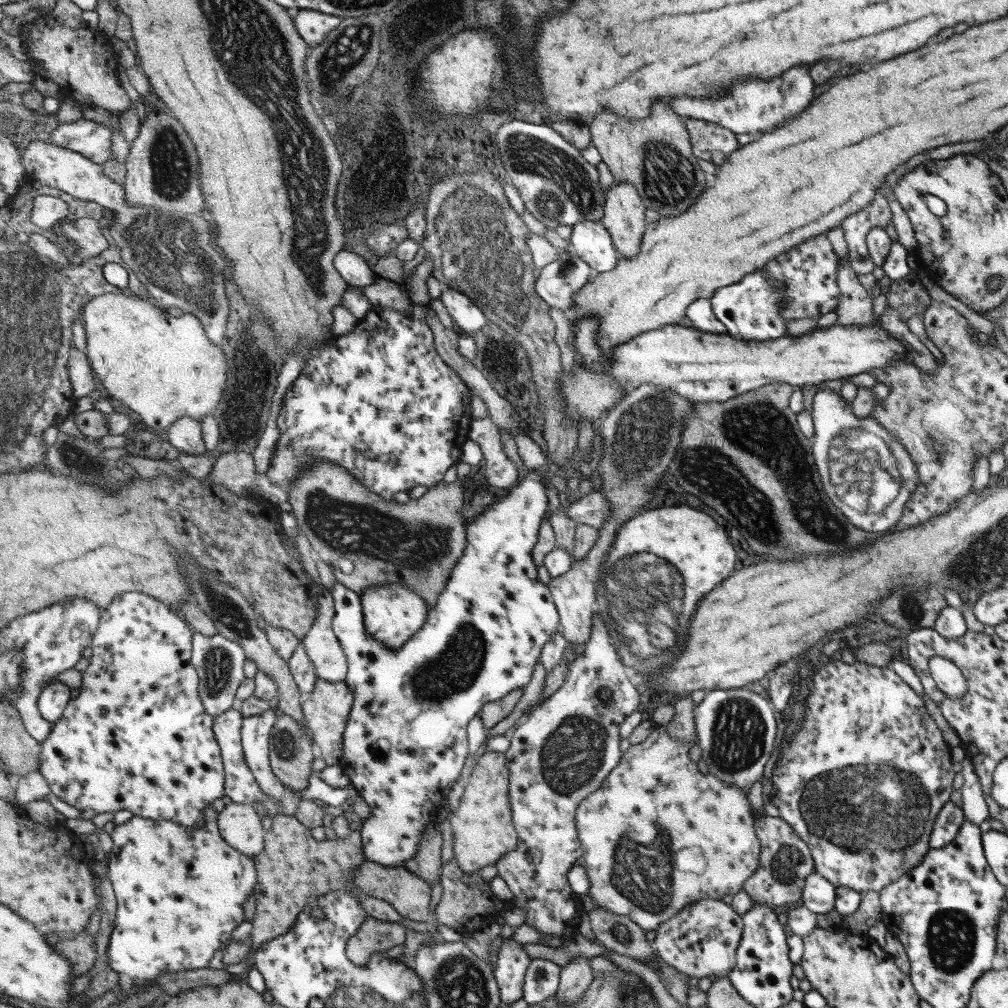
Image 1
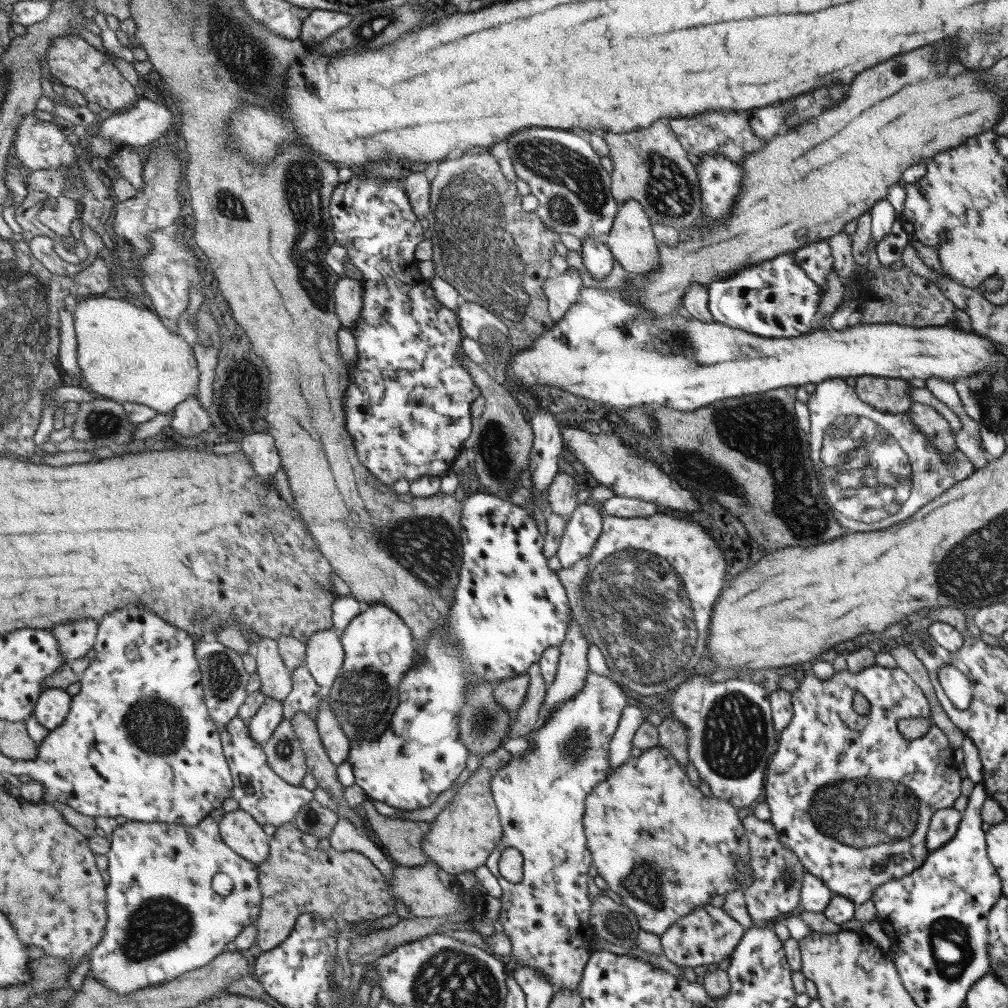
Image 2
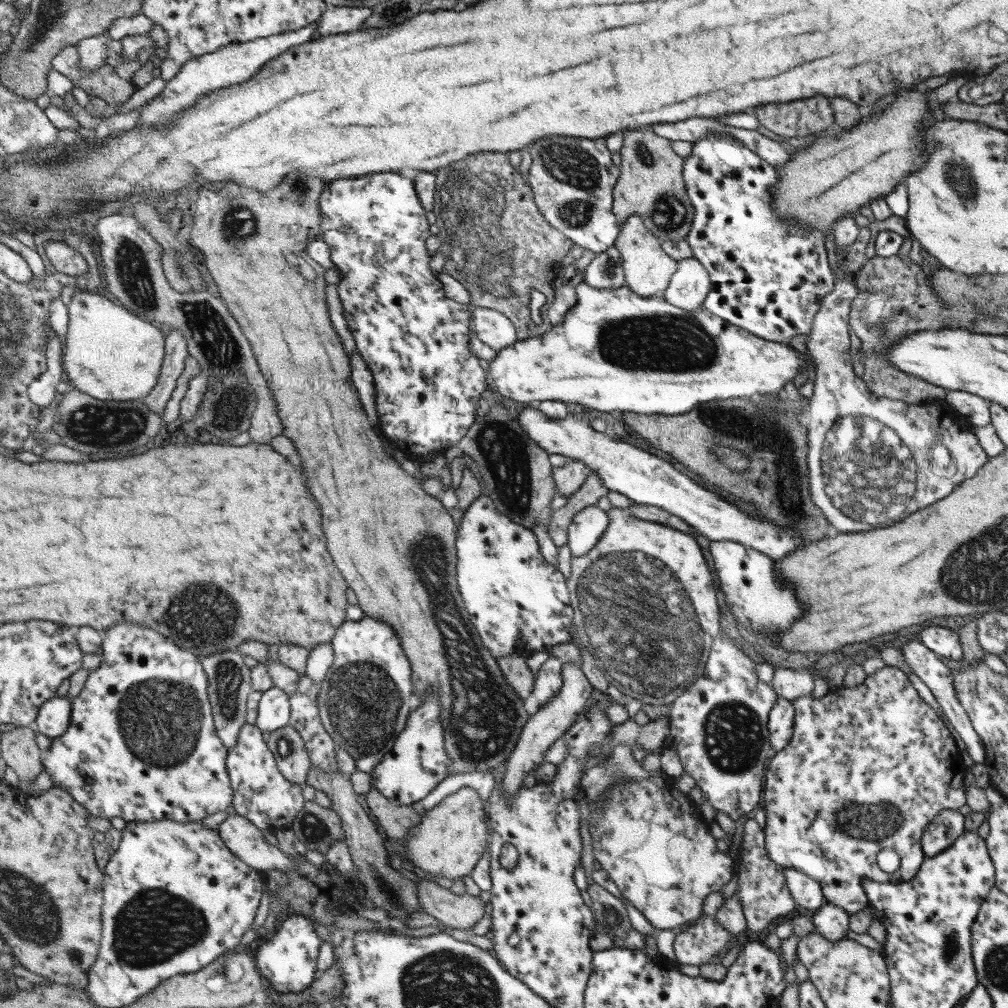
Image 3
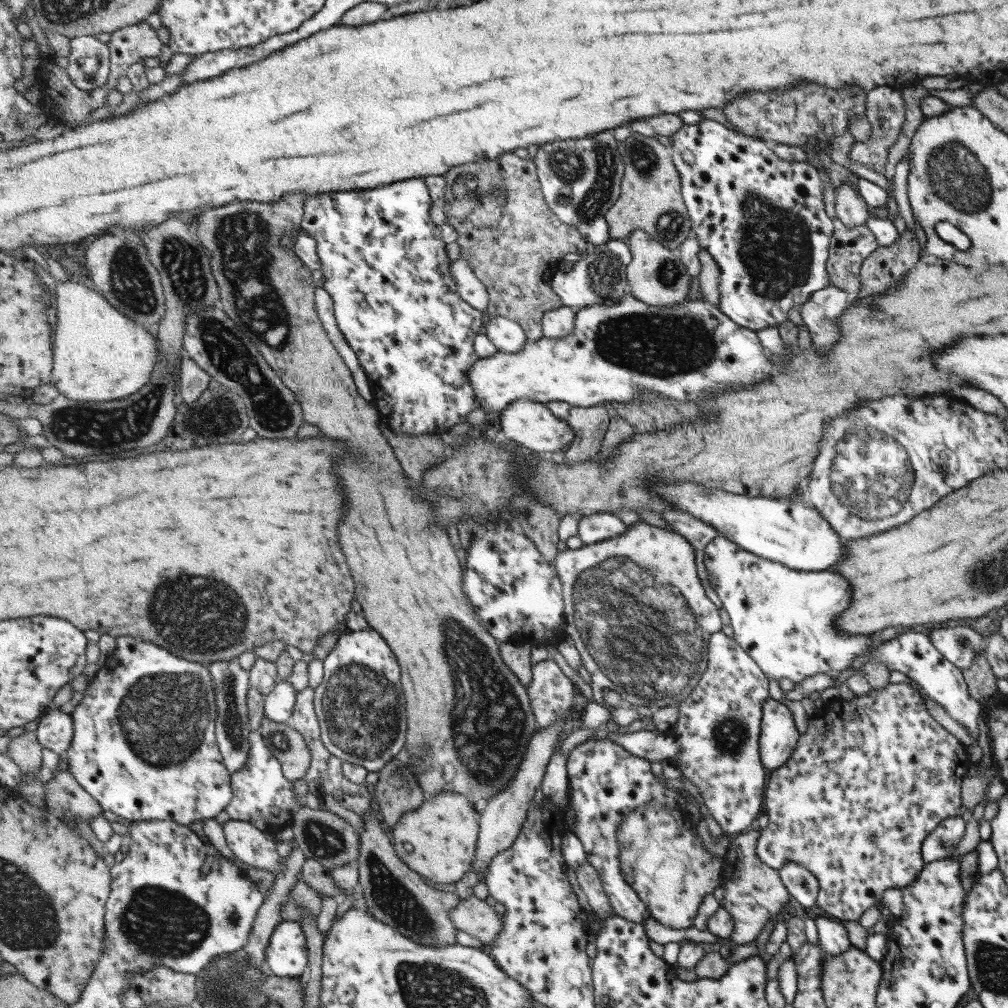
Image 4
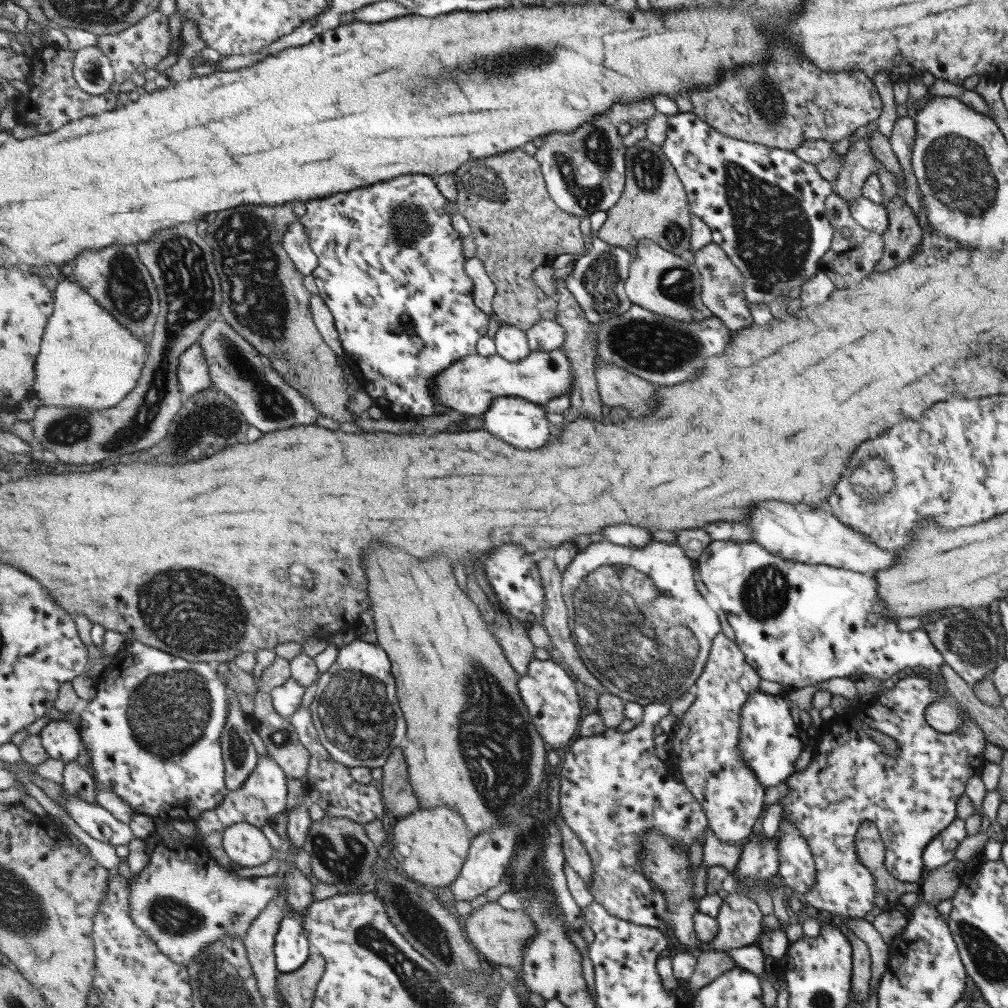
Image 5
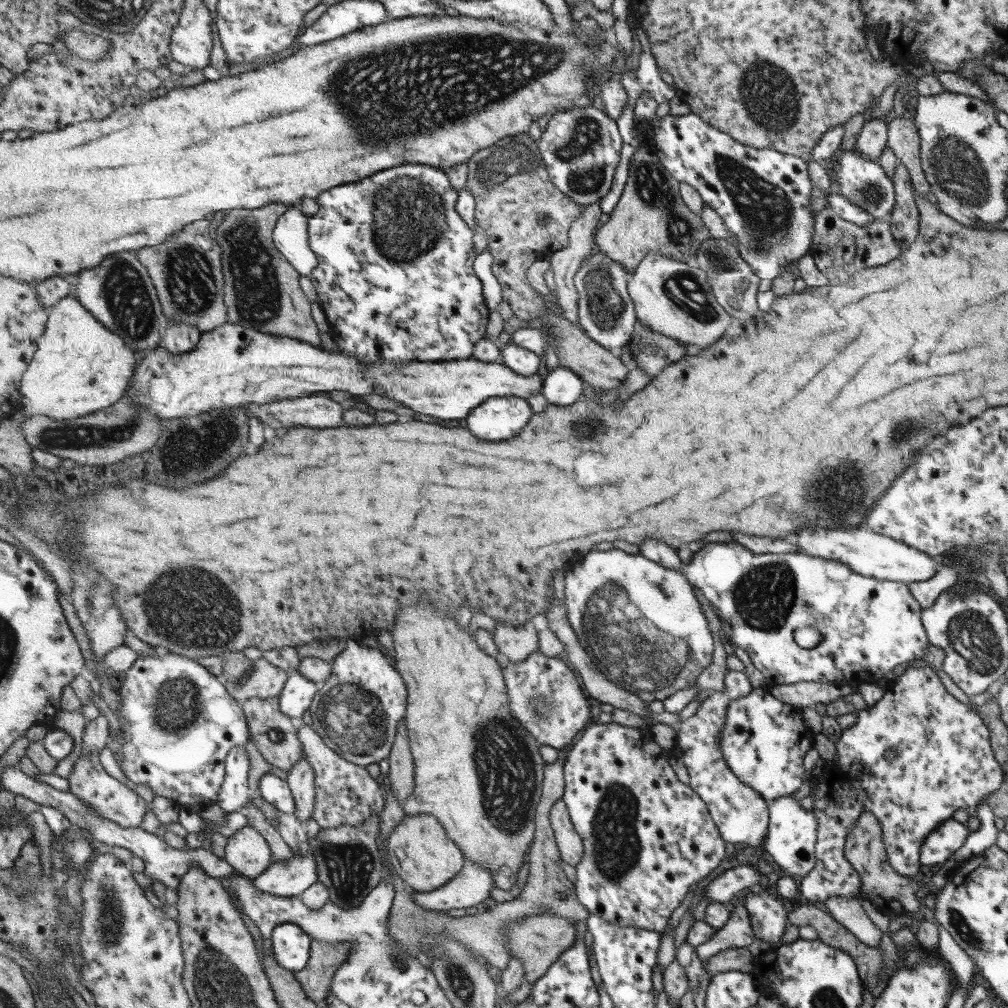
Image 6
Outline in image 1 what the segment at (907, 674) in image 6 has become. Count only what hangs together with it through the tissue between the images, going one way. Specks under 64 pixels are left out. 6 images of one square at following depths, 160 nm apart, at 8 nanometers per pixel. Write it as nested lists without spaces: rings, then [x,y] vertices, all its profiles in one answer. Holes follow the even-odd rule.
[[[832,657],[820,670],[811,676],[811,688],[809,696],[805,700],[805,711],[802,714],[803,722],[795,736],[782,746],[780,759],[774,766],[771,775],[771,796],[770,804],[777,807],[778,817],[782,818],[810,850],[814,871],[819,873],[827,882],[834,887],[848,888],[855,892],[874,890],[878,892],[890,881],[897,880],[907,871],[917,866],[928,847],[928,838],[934,818],[939,810],[950,800],[950,794],[954,790],[952,782],[954,772],[951,769],[949,757],[950,747],[943,741],[941,732],[937,729],[929,714],[927,714],[922,698],[901,681],[901,678],[888,666],[873,667],[873,664],[855,661],[852,664],[842,663],[839,658]]]

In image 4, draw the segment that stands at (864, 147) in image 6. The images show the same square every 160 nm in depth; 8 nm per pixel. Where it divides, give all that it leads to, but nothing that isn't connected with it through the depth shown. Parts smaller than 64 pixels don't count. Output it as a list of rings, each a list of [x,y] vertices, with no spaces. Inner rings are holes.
[[[849,182],[841,183],[835,190],[835,218],[845,226],[845,228],[853,228],[853,226],[864,225],[868,218],[868,207],[861,196],[851,188]]]

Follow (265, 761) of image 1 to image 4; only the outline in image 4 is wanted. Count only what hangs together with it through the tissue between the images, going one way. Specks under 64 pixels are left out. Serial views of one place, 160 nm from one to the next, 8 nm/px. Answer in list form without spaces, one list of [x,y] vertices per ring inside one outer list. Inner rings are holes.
[[[282,680],[280,684],[265,696],[265,712],[269,720],[273,722],[286,723],[289,721],[298,702],[298,691],[288,680]]]

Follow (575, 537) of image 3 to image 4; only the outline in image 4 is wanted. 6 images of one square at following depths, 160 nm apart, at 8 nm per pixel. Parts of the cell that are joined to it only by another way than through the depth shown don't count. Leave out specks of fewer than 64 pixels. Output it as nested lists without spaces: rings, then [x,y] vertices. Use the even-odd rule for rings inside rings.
[[[599,512],[581,517],[578,525],[578,536],[584,545],[602,540],[617,538],[628,531],[628,526],[613,513]]]

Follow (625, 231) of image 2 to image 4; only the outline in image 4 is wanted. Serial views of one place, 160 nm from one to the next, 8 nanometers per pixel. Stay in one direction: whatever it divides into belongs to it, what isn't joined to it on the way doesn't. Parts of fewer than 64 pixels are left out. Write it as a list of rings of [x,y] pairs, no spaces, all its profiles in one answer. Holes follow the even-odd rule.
[[[634,230],[628,239],[628,246],[633,254],[627,273],[629,292],[649,306],[674,306],[679,302],[687,302],[690,294],[690,276],[680,259],[669,254],[669,249],[661,246],[661,243],[656,242],[644,230]]]

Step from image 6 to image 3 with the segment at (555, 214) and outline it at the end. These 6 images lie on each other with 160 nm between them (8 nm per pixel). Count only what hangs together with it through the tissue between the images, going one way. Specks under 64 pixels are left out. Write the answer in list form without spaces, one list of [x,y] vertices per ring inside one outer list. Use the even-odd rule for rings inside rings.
[[[477,153],[464,158],[459,162],[455,162],[455,164],[450,164],[445,168],[439,169],[436,175],[438,198],[436,200],[435,209],[432,212],[437,219],[438,229],[436,234],[442,241],[441,247],[439,247],[438,251],[440,250],[444,259],[446,259],[441,272],[452,274],[457,280],[461,281],[461,284],[463,284],[467,290],[469,290],[469,294],[471,294],[471,302],[469,302],[470,307],[489,308],[505,314],[505,316],[513,322],[516,331],[518,332],[519,340],[540,337],[546,332],[549,332],[554,328],[554,325],[549,319],[549,312],[551,305],[555,302],[556,284],[558,284],[558,279],[560,278],[559,274],[564,270],[561,260],[571,252],[573,244],[576,243],[571,241],[571,238],[569,238],[563,231],[560,231],[558,228],[555,228],[555,226],[547,222],[545,216],[543,216],[542,212],[539,210],[537,202],[535,202],[535,194],[533,188],[531,188],[531,183],[527,180],[527,174],[521,174],[519,167],[511,164],[511,160],[509,160],[509,156],[507,156],[506,153]],[[533,290],[540,291],[545,294],[547,298],[547,301],[540,309],[540,315],[542,316],[541,324],[535,324],[533,318],[531,318],[531,292],[533,292]]]

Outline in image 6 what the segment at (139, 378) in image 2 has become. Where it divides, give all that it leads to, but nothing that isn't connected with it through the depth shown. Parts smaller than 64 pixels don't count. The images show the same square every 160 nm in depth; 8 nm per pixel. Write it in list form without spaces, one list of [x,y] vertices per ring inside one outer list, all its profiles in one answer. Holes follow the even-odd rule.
[[[69,295],[52,309],[46,334],[38,342],[34,360],[22,378],[22,414],[71,420],[109,409],[121,401],[133,381],[137,358],[127,343]]]

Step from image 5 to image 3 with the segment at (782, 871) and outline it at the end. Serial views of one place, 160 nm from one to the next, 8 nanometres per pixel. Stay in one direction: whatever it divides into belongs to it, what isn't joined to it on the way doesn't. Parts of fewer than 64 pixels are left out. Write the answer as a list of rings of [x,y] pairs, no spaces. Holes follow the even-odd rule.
[[[786,868],[784,875],[788,891],[795,904],[814,912],[824,903],[821,884],[816,880],[792,868]]]

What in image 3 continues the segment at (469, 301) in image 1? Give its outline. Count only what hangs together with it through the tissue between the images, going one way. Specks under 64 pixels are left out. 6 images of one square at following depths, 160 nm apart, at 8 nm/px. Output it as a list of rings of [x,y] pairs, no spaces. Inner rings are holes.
[[[475,307],[472,313],[472,329],[475,329],[477,336],[483,342],[486,342],[495,350],[500,351],[510,347],[519,340],[513,322],[502,312]]]

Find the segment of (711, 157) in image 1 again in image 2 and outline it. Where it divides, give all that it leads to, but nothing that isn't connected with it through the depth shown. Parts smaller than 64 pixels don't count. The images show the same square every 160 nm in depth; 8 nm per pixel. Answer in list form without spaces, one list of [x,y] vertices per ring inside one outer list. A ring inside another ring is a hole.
[[[729,110],[703,112],[694,117],[666,119],[686,152],[701,158],[703,155],[723,153],[730,161],[741,161],[748,154],[761,150],[767,139],[759,138],[749,126],[748,112]]]

